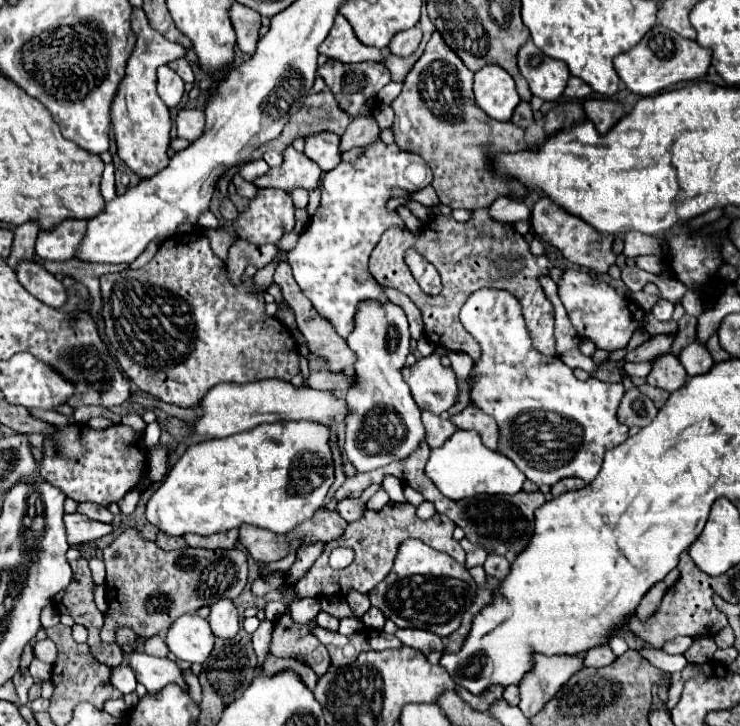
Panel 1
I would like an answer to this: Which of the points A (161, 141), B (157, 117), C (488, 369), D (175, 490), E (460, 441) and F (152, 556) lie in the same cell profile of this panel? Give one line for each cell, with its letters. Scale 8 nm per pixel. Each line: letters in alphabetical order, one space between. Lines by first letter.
A B
C
D
E
F

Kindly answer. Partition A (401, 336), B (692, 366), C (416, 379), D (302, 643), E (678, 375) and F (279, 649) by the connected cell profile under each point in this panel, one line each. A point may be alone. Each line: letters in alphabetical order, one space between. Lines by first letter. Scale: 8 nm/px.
A
B
C
D F
E

